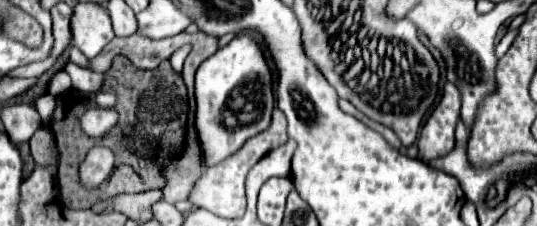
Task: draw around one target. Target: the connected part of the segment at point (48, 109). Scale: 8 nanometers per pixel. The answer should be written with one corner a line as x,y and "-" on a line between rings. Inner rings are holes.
44,94
42,98
38,98
36,108
38,108
42,120
48,122
48,120
52,118
52,114
54,114
54,108
56,108
56,96
52,96
52,94

